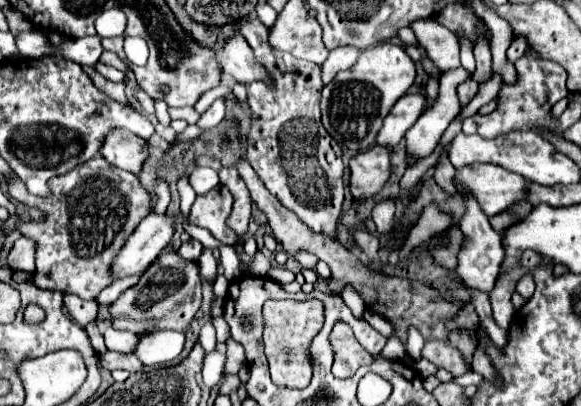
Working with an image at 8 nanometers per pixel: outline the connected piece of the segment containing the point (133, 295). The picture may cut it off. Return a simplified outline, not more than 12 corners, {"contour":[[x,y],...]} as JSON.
{"contour":[[164,254],[110,304],[136,336],[186,334],[202,304],[196,262]]}

